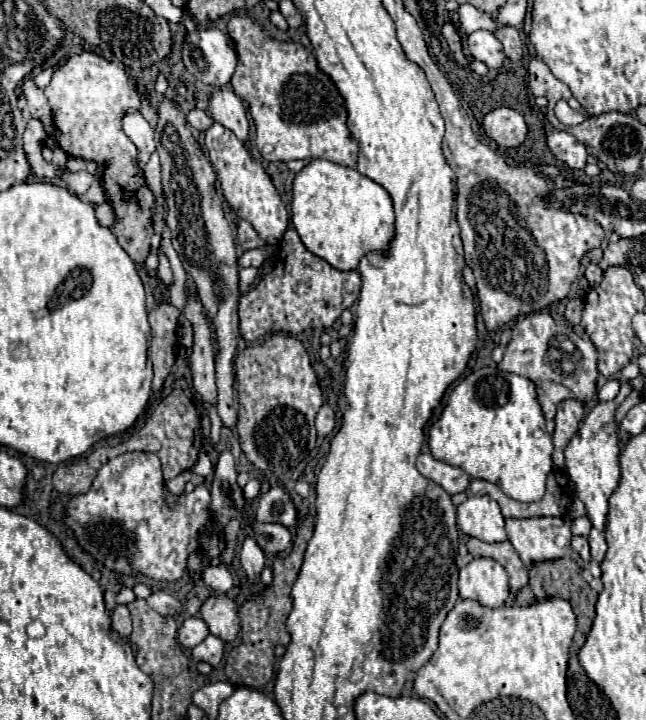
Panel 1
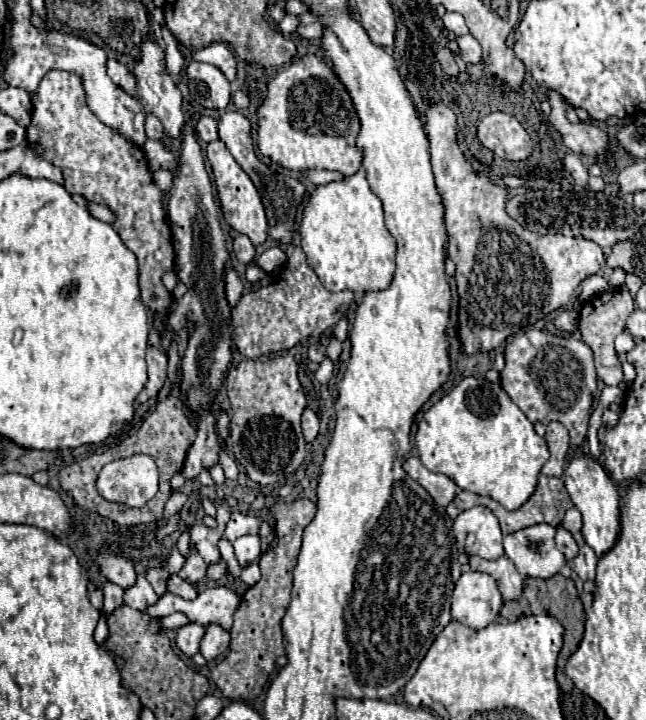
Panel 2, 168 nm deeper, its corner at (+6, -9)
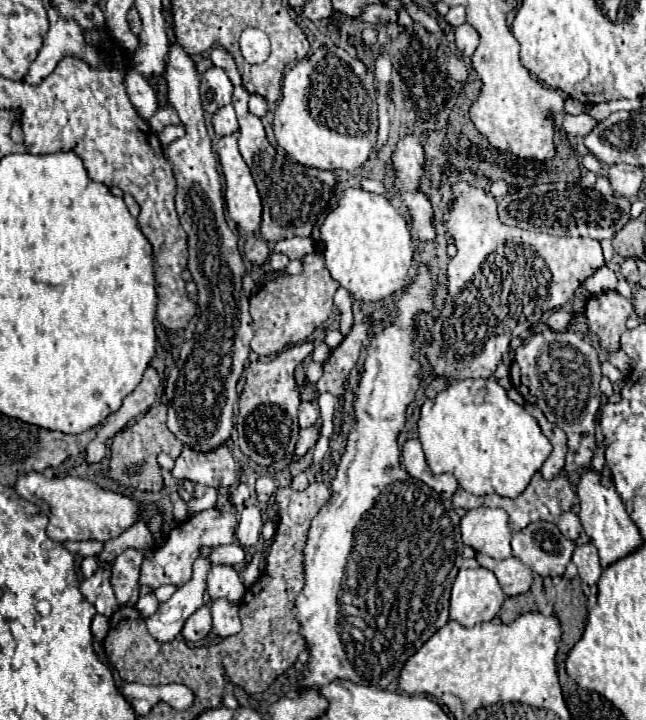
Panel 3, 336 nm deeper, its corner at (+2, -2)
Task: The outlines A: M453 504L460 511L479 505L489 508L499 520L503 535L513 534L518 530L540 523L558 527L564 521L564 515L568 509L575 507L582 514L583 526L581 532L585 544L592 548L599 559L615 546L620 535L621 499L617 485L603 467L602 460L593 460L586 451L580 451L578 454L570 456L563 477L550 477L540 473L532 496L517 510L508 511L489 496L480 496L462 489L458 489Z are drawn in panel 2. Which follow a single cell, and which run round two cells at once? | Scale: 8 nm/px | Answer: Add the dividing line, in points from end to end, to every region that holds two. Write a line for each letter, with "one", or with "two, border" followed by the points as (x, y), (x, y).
A: two, border (563, 477), (565, 490), (573, 506)

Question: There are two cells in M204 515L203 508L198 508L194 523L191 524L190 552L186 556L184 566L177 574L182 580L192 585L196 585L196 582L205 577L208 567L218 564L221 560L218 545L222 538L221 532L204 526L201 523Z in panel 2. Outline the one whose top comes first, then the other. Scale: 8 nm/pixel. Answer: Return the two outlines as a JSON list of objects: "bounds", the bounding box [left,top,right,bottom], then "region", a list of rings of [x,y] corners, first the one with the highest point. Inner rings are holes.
[{"bounds":[191,508,221,567],"region":[[[198,508],[194,516],[194,523],[191,524],[191,546],[194,546],[208,567],[218,564],[221,560],[218,542],[221,540],[221,532],[204,526],[201,523],[205,512]]]},{"bounds":[177,545,208,585],"region":[[[190,545],[189,550],[190,552],[188,552],[188,556],[186,556],[184,566],[182,566],[182,569],[177,575],[182,580],[196,585],[196,582],[201,581],[201,578],[205,577],[208,566],[194,546]]]}]

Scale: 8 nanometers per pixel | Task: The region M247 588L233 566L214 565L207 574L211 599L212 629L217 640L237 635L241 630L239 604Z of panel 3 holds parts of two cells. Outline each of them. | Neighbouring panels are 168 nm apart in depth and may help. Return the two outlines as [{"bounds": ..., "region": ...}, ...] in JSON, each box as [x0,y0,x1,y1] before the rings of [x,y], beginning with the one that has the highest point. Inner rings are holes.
[{"bounds":[207,565,247,606],"region":[[[214,565],[207,574],[207,591],[211,602],[226,599],[231,606],[239,605],[247,588],[233,566]]]},{"bounds":[211,599,241,640],"region":[[[216,599],[211,602],[212,629],[217,640],[237,635],[241,630],[239,618],[239,605],[231,606],[226,599]]]}]

